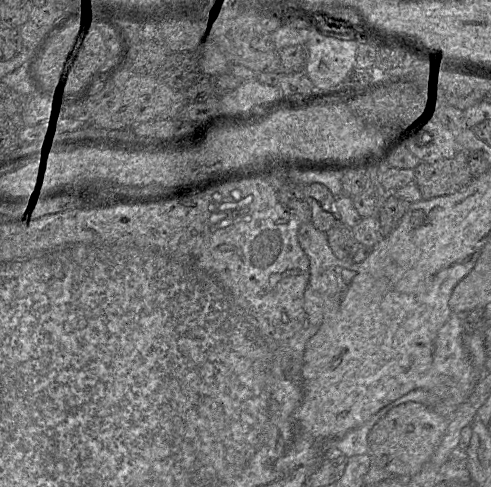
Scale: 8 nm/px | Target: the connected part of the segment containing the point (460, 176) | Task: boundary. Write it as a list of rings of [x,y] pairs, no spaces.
[[[466,152],[434,163],[421,162],[415,169],[415,184],[423,199],[450,195],[461,191],[474,179]]]

